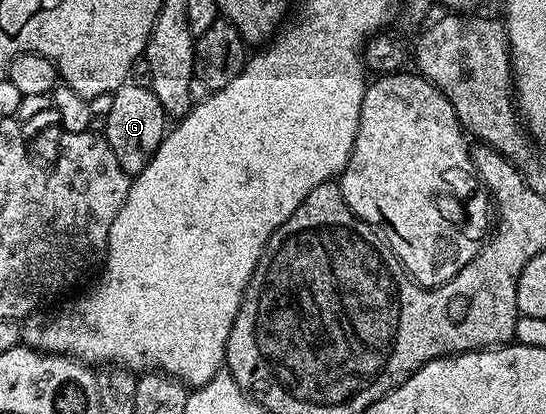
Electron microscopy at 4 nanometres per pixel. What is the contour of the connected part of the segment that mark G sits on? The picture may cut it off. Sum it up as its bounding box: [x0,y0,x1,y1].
[103,83,167,175]

